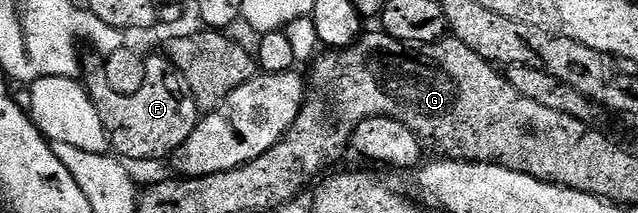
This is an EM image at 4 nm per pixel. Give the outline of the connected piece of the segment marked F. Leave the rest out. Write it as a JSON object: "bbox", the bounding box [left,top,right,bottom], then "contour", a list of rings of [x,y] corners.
{"bbox":[82,55,202,163],"contour":[[[92,55],[92,58],[89,61],[87,58],[82,65],[82,84],[88,90],[88,95],[97,108],[98,115],[101,116],[111,148],[115,156],[128,163],[160,161],[163,157],[171,158],[176,150],[182,147],[182,143],[190,139],[194,127],[200,122],[202,116],[202,110],[196,106],[196,100],[190,91],[190,83],[186,83],[186,75],[182,75],[182,71],[166,55],[159,56],[147,58],[146,83],[134,95],[118,95],[118,91],[110,87],[104,74],[104,61],[99,56]]]}

